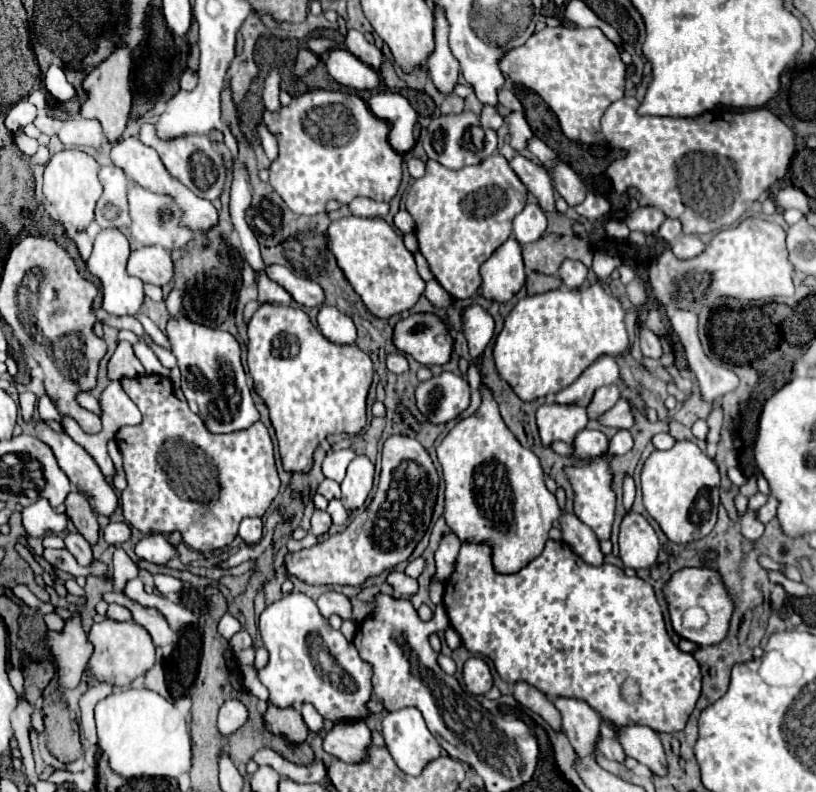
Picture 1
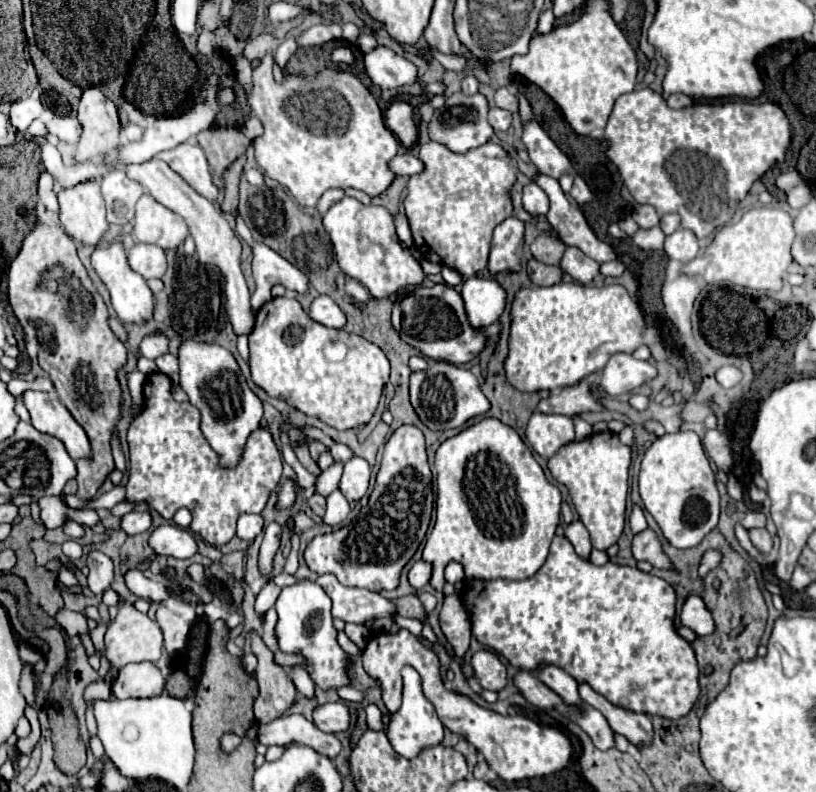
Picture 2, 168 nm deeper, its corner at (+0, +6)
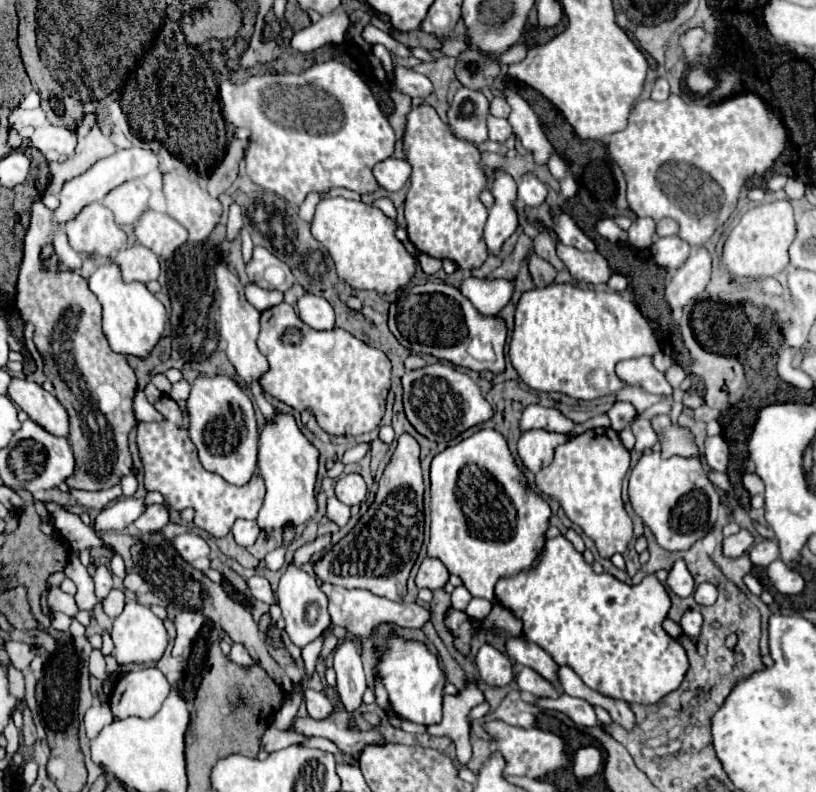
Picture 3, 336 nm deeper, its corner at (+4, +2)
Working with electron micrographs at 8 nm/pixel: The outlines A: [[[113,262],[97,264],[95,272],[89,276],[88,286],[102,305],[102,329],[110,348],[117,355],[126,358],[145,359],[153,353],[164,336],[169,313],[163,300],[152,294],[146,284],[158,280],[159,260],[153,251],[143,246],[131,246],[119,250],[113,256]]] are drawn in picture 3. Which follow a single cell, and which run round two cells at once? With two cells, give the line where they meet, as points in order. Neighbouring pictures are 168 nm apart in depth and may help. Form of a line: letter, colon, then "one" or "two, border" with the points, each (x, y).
A: two, border (115, 263), (121, 278), (125, 282), (139, 281), (145, 285)

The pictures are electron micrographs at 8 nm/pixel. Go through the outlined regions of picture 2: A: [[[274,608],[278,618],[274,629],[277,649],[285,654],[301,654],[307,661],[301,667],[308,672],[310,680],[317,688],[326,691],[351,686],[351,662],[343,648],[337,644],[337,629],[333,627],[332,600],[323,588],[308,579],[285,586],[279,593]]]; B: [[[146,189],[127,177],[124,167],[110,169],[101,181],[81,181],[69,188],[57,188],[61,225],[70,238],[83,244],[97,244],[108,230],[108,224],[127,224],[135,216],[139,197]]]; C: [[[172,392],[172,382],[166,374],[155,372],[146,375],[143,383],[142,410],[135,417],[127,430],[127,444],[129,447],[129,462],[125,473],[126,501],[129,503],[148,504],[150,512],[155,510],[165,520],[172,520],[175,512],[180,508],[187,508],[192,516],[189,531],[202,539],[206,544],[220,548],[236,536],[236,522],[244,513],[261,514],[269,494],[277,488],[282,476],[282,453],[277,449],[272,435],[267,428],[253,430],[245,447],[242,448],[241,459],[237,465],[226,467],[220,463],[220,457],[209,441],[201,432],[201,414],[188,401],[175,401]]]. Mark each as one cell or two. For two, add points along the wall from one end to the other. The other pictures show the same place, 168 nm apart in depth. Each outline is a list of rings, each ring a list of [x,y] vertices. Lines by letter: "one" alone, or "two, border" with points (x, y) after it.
A: one
B: two, border (100, 181), (100, 191), (105, 205), (105, 219), (108, 223)
C: one

